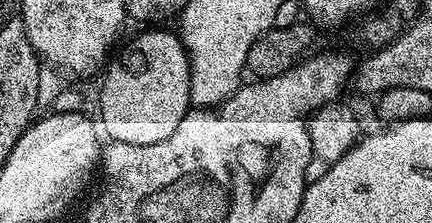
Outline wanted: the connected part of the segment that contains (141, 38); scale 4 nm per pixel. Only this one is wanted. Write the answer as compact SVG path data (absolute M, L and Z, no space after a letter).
M148 27L145 29L148 30L146 30L145 33L138 34L137 37L134 38L133 41L130 42L129 45L126 46L125 49L122 50L121 53L118 54L117 57L113 59L112 62L110 62L111 60L107 62L107 65L109 64L108 74L105 75L104 82L102 82L100 85L100 121L101 122L99 121L99 124L102 126L102 129L103 129L102 124L104 124L105 131L109 133L107 136L111 138L111 140L113 141L121 141L122 143L134 143L135 145L149 145L150 143L158 143L162 139L166 139L170 135L174 135L174 127L178 127L178 123L180 122L180 120L190 112L190 106L192 105L192 100L190 99L190 68L188 66L188 53L187 51L184 50L184 44L180 42L179 36L177 36L175 32L167 33L167 31L164 30L164 27Z

